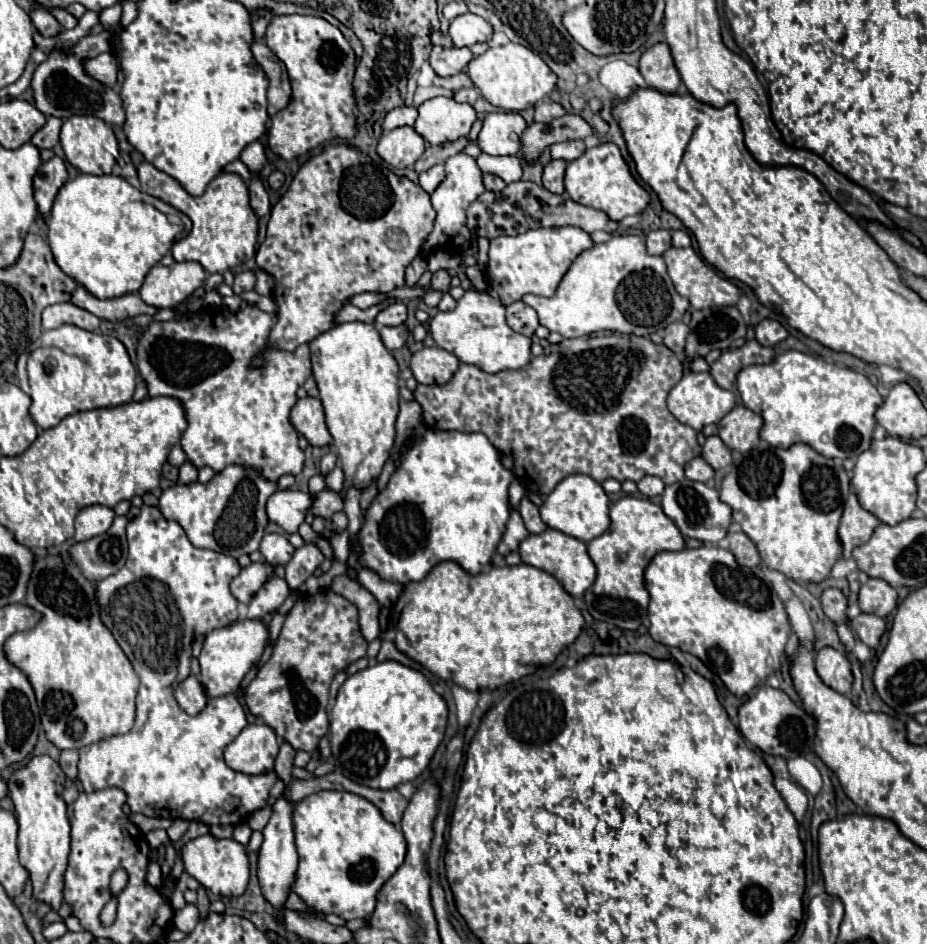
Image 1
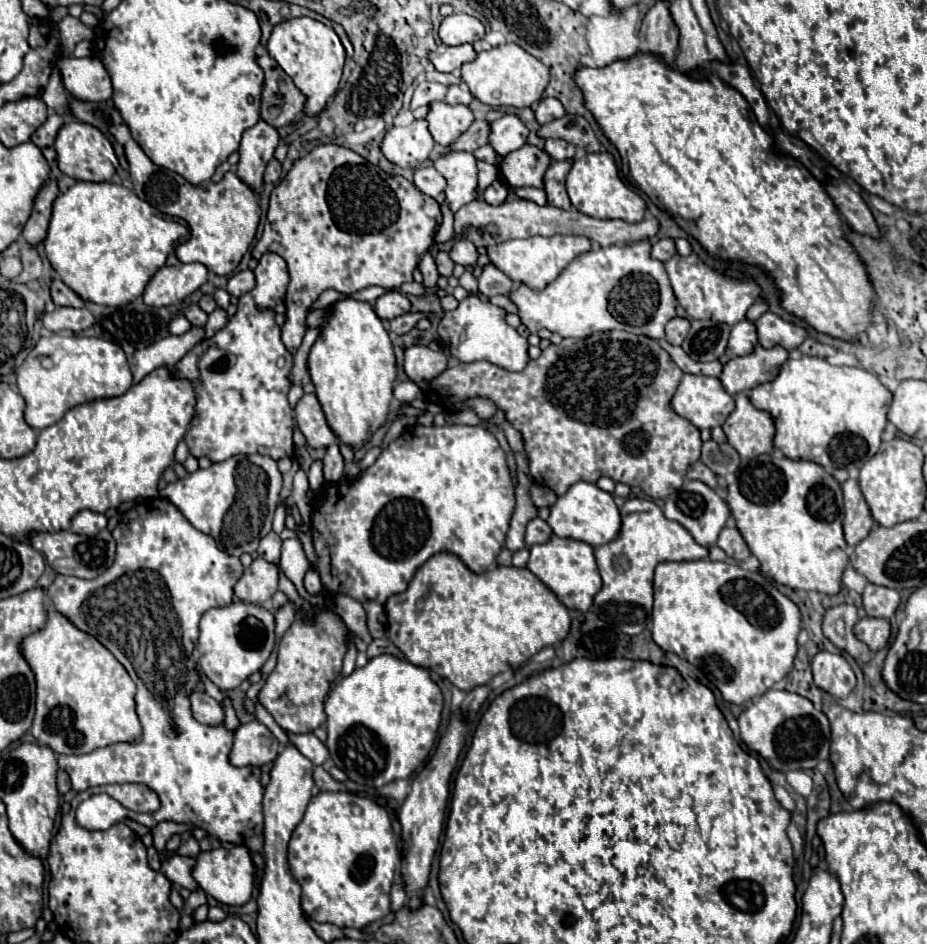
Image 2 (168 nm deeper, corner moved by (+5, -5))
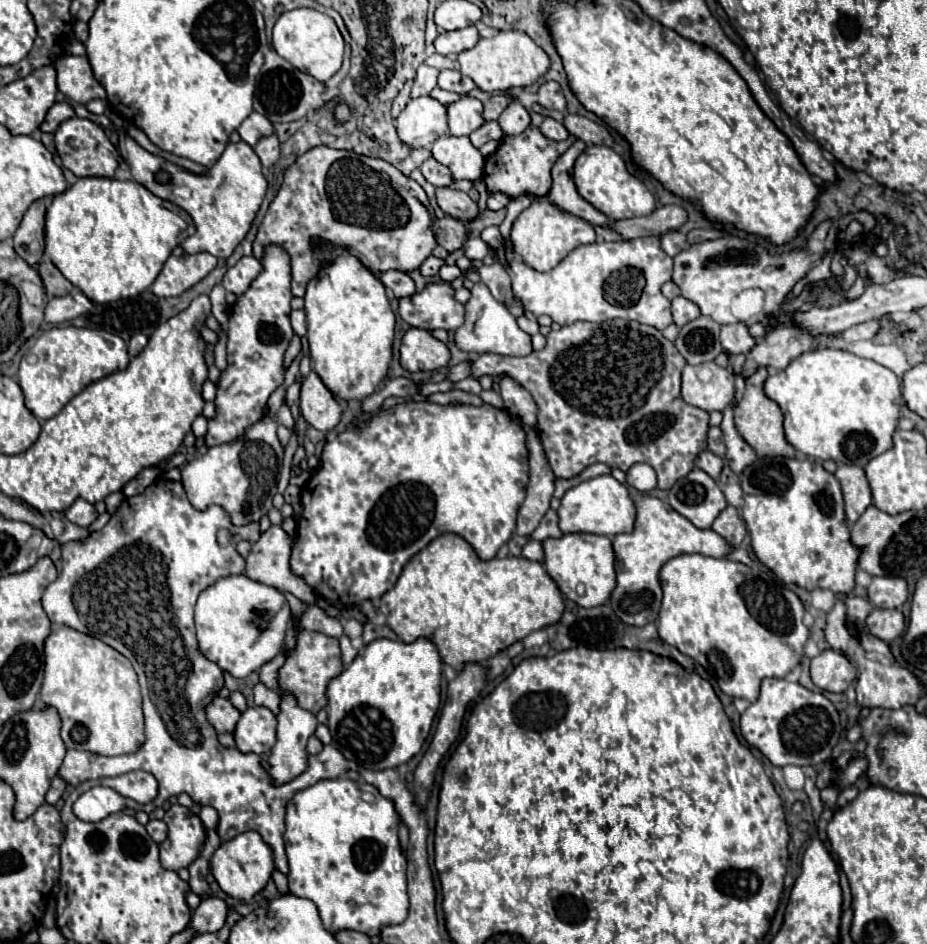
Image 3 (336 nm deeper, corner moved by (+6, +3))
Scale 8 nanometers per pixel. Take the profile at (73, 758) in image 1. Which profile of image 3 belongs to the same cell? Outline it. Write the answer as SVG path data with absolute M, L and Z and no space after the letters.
M55 777L55 779L51 781L51 787L49 787L47 795L45 795L45 803L55 805L55 803L57 803L57 799L63 795L65 787L67 787L67 783L65 783L61 777Z

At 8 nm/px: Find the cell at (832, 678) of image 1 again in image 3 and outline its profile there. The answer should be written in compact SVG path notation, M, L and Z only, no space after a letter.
M827 649L811 659L811 679L823 691L843 693L855 681L855 677L857 671L843 653Z

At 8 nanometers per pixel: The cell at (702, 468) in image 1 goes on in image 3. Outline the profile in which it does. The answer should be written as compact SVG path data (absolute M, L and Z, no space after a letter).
M703 451L703 453L697 457L697 461L695 461L695 467L703 469L705 473L709 473L709 475L711 475L715 481L719 479L723 465L725 465L723 457L719 457L719 455L711 453L711 451Z

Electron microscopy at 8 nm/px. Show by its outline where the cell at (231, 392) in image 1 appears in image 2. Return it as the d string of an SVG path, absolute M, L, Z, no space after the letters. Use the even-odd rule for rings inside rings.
M244 293L238 301L238 311L228 321L228 325L220 329L214 337L196 343L176 365L170 367L178 379L190 381L196 391L196 411L192 417L192 429L184 435L190 455L194 455L196 459L206 455L212 463L222 463L228 457L238 453L244 453L244 455L260 453L276 461L282 457L292 457L294 455L294 445L292 445L294 415L286 399L292 385L290 383L292 365L294 365L294 359L282 345L280 327L274 321L272 303L260 309L252 293ZM278 357L286 359L284 367L276 365Z

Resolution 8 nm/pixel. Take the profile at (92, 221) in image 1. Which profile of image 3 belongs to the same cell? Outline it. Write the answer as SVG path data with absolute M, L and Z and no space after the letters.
M81 177L65 193L53 197L45 215L45 255L55 267L93 303L111 303L151 287L171 251L179 245L181 233L189 227L181 211L165 207L167 203L135 181L105 177Z

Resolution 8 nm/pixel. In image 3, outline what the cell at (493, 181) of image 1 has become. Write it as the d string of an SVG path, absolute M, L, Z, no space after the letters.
M493 193L493 195L489 195L487 207L489 207L491 211L499 211L499 209L505 209L507 203L509 203L509 197L505 197L503 193Z

